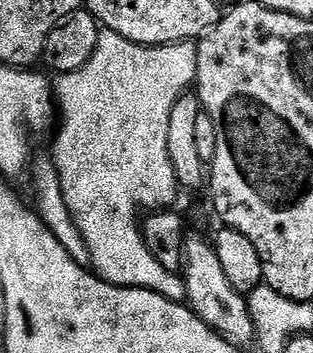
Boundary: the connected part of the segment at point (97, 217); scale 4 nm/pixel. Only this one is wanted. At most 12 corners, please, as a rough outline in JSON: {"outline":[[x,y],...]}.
{"outline":[[99,31],[52,84],[54,169],[90,268],[186,300],[140,215],[180,193],[197,43]]}

